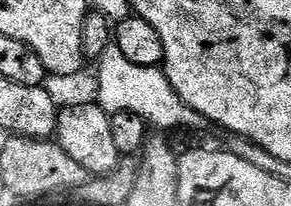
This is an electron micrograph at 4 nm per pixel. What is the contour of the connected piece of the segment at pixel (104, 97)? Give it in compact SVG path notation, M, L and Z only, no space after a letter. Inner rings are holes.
M114 44L98 59L99 66L99 98L97 105L107 114L133 112L141 116L152 127L160 126L163 130L179 130L184 126L187 130L195 130L204 125L205 119L193 108L181 100L181 96L171 86L166 73L160 67L141 68L141 64L129 64L121 48Z

